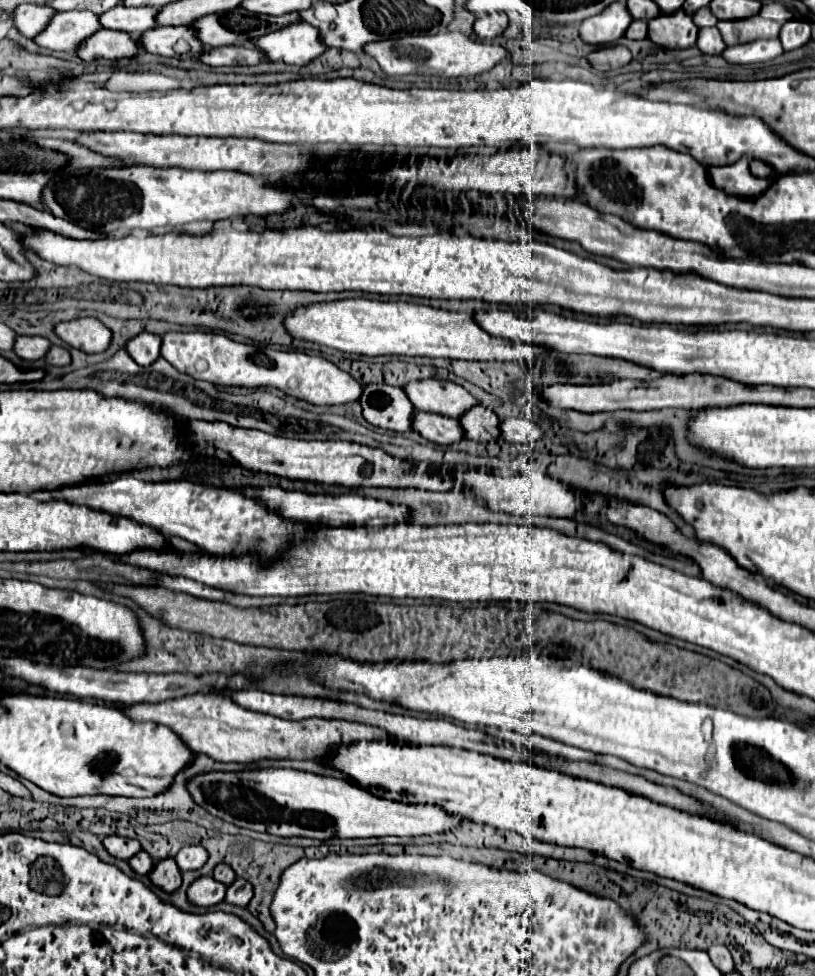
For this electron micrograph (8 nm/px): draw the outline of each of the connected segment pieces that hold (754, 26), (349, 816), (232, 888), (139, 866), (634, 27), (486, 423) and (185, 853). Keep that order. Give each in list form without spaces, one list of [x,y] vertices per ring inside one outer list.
[[[758,14],[742,20],[722,20],[716,26],[722,34],[722,40],[728,46],[736,46],[736,44],[760,40],[760,38],[778,38],[778,32],[782,28],[782,24],[774,20],[766,20]]]
[[[264,768],[238,774],[208,772],[190,780],[192,798],[212,816],[230,824],[276,836],[372,838],[372,836],[430,836],[458,828],[460,816],[436,804],[406,804],[372,794],[352,782],[316,776],[308,772]]]
[[[236,878],[236,882],[228,886],[226,902],[228,902],[228,904],[234,904],[234,906],[246,908],[250,900],[252,900],[252,884],[248,884],[246,880]]]
[[[140,850],[140,852],[138,852],[134,858],[130,858],[128,862],[130,862],[132,870],[134,870],[136,874],[142,874],[142,876],[150,874],[152,868],[154,868],[154,860],[152,860],[144,850]]]
[[[634,20],[624,36],[630,38],[630,40],[644,40],[646,38],[646,22],[644,20]]]
[[[484,406],[470,408],[468,412],[462,414],[462,418],[458,422],[464,430],[464,436],[470,440],[490,442],[490,440],[500,438],[500,428],[498,428],[500,420],[492,410],[484,408]]]
[[[186,846],[176,854],[174,860],[182,872],[200,870],[208,860],[208,852],[202,846]]]

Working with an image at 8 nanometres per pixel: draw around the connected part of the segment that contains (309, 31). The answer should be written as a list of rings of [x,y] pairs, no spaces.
[[[306,22],[290,24],[290,28],[280,28],[258,40],[250,42],[254,48],[264,52],[272,62],[286,62],[304,66],[316,56],[320,56],[326,46],[318,40],[318,30]]]

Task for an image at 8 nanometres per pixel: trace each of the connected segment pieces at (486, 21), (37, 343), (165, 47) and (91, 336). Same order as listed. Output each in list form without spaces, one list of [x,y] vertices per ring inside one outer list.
[[[496,12],[484,18],[478,18],[474,22],[474,34],[478,38],[496,38],[506,30],[506,26],[508,26],[508,16],[502,12]]]
[[[20,336],[14,344],[14,354],[20,356],[22,360],[40,360],[46,356],[50,348],[50,342],[46,338],[40,338],[40,336]]]
[[[158,26],[158,28],[150,28],[150,32],[144,32],[138,38],[138,44],[152,54],[160,54],[160,56],[174,56],[178,58],[178,52],[174,50],[174,46],[178,42],[186,42],[190,46],[190,52],[186,56],[190,58],[198,58],[206,48],[198,42],[196,34],[192,28],[174,28],[174,26]]]
[[[76,318],[70,322],[54,324],[54,334],[82,352],[104,352],[112,340],[112,334],[96,318]]]

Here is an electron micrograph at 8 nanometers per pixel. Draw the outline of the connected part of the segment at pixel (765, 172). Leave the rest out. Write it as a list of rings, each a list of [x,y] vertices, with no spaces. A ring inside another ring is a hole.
[[[752,160],[750,162],[750,172],[754,176],[760,176],[760,178],[768,178],[768,180],[774,178],[774,172],[770,172],[770,168],[766,168],[766,164],[762,164],[760,160]]]

